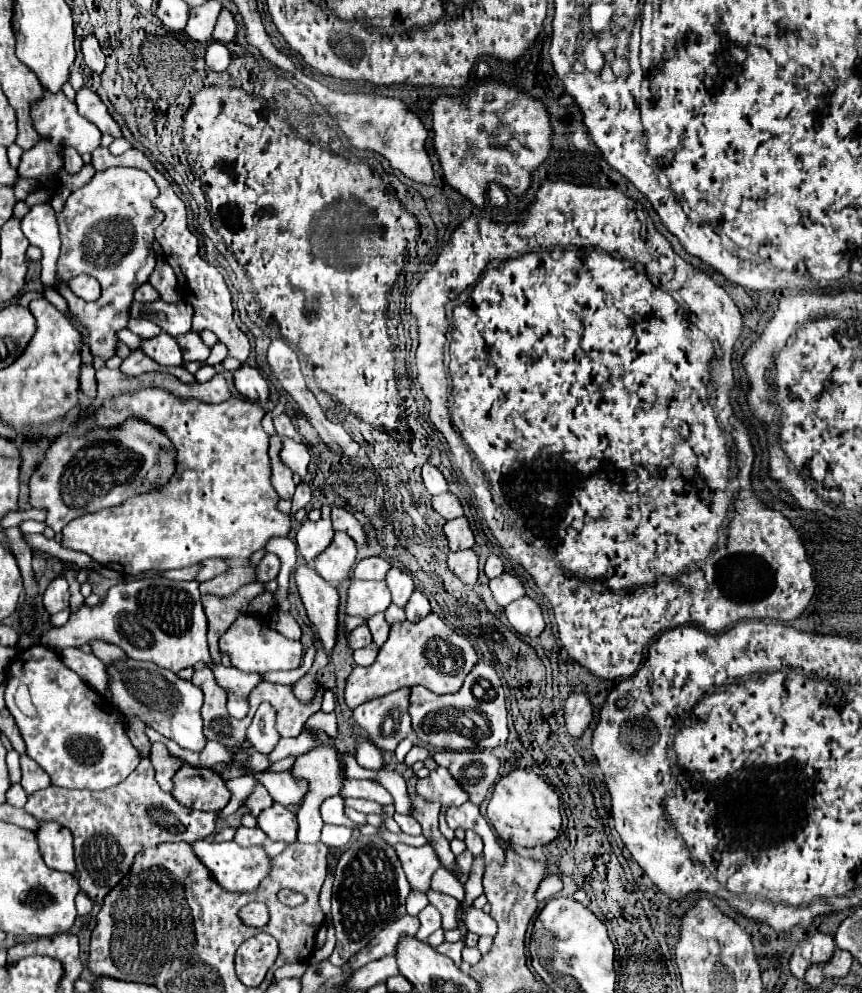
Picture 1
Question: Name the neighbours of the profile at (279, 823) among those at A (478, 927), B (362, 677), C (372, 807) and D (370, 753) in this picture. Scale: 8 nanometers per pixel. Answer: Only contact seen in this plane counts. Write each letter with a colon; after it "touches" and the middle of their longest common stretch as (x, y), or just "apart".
A: apart
B: apart
C: apart
D: apart

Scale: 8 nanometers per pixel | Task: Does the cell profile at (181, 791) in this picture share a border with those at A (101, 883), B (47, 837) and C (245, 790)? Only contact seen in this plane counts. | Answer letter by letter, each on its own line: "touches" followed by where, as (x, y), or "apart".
A: touches (190, 807)
B: apart
C: touches (230, 796)

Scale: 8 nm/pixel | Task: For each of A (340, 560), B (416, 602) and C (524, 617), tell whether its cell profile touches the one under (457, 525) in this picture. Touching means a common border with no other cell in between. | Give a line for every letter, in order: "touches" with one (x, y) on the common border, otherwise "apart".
A: apart
B: apart
C: apart

